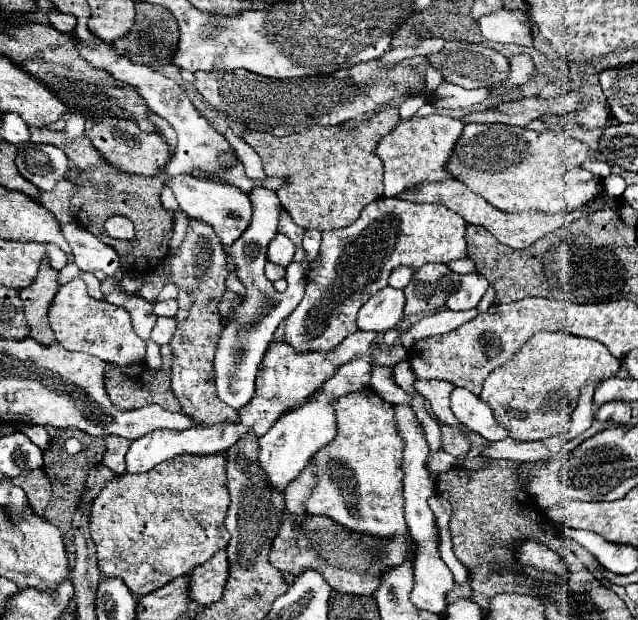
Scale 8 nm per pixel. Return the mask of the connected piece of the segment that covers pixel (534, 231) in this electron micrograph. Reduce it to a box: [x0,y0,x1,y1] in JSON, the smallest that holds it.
[398,180,616,250]

